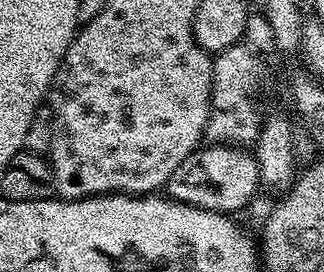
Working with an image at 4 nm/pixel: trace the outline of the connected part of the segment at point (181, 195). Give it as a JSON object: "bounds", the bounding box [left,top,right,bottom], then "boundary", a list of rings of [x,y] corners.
{"bounds":[166,144,261,215],"boundary":[[[208,144],[203,148],[197,148],[190,156],[186,156],[186,160],[182,160],[182,164],[178,164],[178,168],[174,168],[174,176],[170,176],[166,194],[175,202],[185,202],[203,210],[217,210],[219,214],[231,215],[236,212],[232,210],[242,209],[255,196],[256,189],[261,189],[261,186],[260,165],[256,162],[255,153],[234,146]]]}

